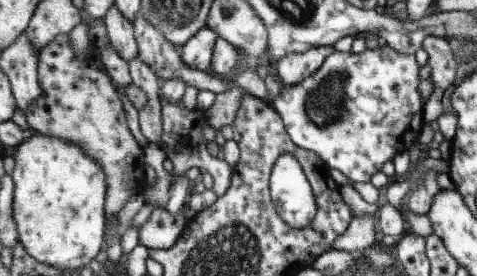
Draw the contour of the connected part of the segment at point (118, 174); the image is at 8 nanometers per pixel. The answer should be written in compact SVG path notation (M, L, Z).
M69 33L59 34L43 47L38 67L43 93L33 100L26 121L36 132L81 144L103 166L108 183L105 213L109 219L118 216L131 195L145 192L148 183L141 168L148 161L129 129L122 97L98 55L97 45L89 44L89 48L88 54L79 54Z

